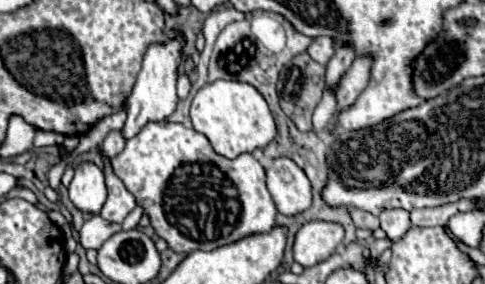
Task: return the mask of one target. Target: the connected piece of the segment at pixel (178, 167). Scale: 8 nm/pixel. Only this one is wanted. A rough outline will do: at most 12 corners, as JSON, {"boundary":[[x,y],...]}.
{"boundary":[[182,123],[112,167],[176,253],[268,233],[264,167]]}

